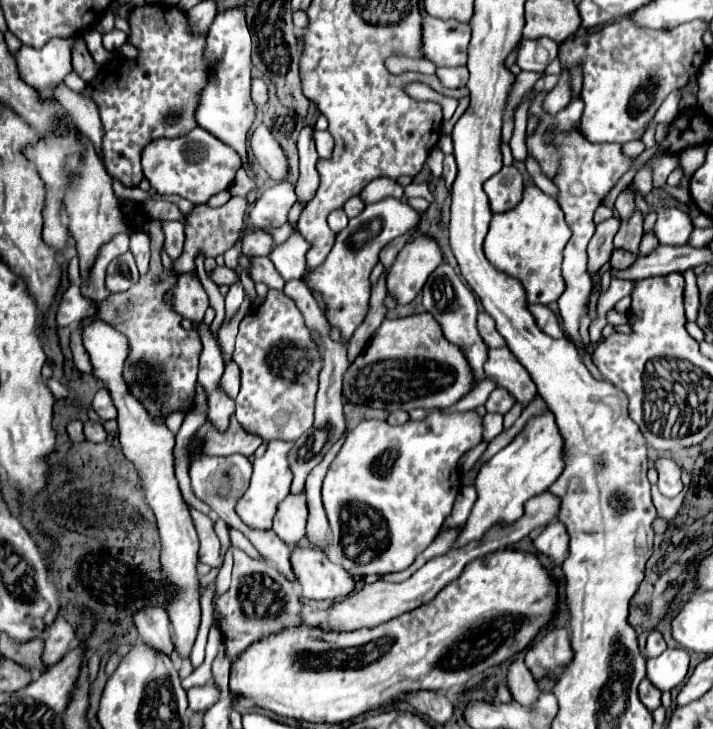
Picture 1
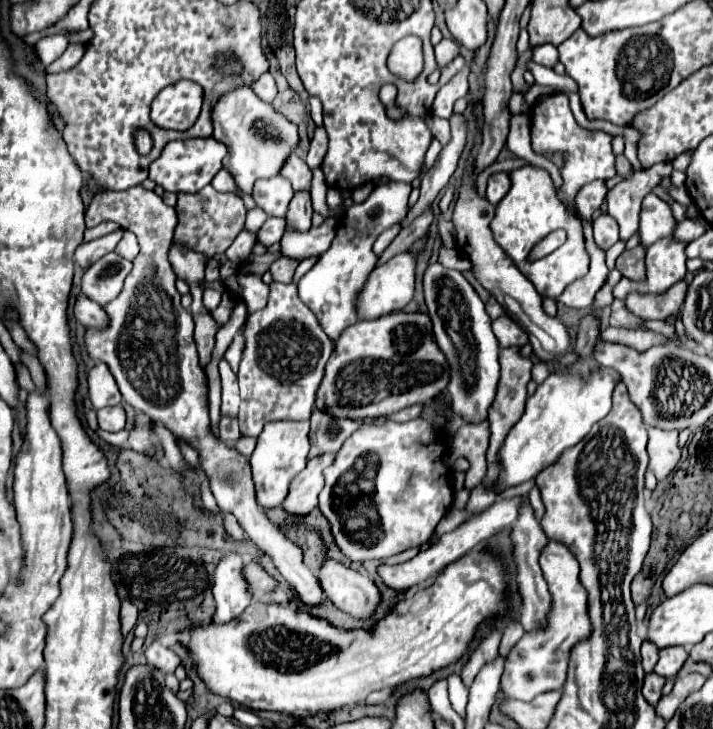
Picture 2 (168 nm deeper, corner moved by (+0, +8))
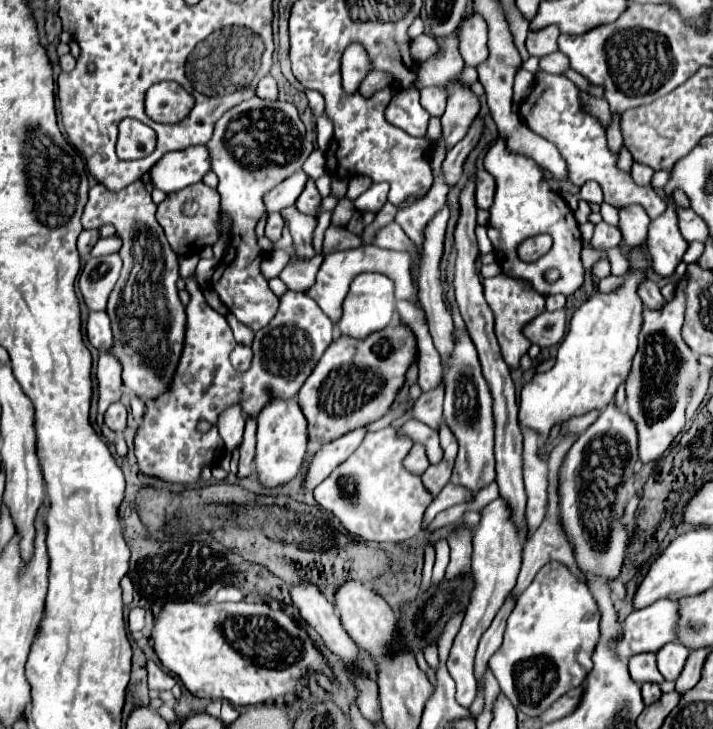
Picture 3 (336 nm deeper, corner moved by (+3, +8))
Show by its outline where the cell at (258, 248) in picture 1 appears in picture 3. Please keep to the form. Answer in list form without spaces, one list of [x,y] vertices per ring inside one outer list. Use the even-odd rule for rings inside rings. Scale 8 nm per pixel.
[[[269,213],[267,227],[265,227],[265,237],[275,243],[275,241],[281,239],[281,229],[283,229],[283,217],[281,217],[281,213]]]

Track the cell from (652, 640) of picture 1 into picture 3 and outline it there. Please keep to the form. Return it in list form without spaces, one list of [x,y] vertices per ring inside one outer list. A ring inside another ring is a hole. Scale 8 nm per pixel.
[[[643,653],[643,655],[631,657],[629,659],[629,675],[639,685],[643,685],[643,683],[663,683],[665,681],[663,675],[657,669],[655,653]]]

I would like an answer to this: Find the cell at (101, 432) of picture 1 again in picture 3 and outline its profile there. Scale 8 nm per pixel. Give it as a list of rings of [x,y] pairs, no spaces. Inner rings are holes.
[[[113,403],[105,413],[105,425],[113,431],[125,431],[127,427],[127,409],[123,403]]]

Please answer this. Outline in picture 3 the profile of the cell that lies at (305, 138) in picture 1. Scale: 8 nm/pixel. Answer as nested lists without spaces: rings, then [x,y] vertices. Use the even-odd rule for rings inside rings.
[[[287,207],[287,211],[281,211],[281,215],[289,223],[295,255],[301,259],[315,257],[313,231],[317,227],[317,219],[311,219],[309,215],[299,215],[299,211],[295,207]]]

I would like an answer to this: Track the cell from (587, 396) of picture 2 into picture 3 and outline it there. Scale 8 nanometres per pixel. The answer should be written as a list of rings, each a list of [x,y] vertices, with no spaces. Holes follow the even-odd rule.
[[[641,247],[631,249],[627,259],[629,269],[623,275],[621,287],[609,293],[595,291],[573,313],[567,335],[559,345],[555,367],[547,373],[537,373],[521,391],[519,423],[535,429],[543,439],[547,439],[555,423],[607,407],[631,369],[631,355],[637,351],[637,335],[643,325],[643,301],[637,289],[647,277],[649,263]]]

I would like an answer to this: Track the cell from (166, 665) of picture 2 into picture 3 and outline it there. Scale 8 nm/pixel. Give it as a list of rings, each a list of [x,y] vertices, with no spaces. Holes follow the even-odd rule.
[[[153,661],[147,663],[147,671],[149,671],[149,689],[155,689],[155,691],[169,691],[169,689],[173,689],[173,685],[177,683],[171,673],[159,669]]]

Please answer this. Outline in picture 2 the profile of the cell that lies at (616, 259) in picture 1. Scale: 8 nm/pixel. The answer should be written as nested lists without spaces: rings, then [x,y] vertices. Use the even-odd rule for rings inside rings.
[[[638,245],[636,249],[626,249],[618,259],[616,259],[616,269],[628,277],[628,279],[642,279],[646,273],[644,267],[644,247]]]

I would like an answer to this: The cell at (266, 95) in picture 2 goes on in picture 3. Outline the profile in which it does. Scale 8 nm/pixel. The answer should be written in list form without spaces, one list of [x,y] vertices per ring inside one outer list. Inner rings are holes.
[[[271,75],[263,77],[259,81],[259,87],[257,87],[257,95],[263,97],[263,99],[277,99],[277,83]]]

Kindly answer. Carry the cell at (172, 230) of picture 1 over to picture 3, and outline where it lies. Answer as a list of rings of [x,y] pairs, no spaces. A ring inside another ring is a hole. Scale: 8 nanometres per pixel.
[[[195,277],[187,279],[187,291],[191,293],[191,301],[187,305],[185,343],[173,381],[167,393],[145,401],[145,415],[135,433],[135,457],[139,471],[143,475],[151,475],[177,485],[197,483],[205,465],[211,467],[221,461],[225,453],[225,443],[217,427],[207,433],[199,433],[197,423],[201,419],[217,423],[219,415],[225,409],[241,401],[243,391],[241,373],[235,371],[229,359],[237,343],[227,319],[207,305]]]

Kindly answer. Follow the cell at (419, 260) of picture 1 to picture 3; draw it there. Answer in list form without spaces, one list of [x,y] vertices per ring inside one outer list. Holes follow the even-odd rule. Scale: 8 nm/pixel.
[[[361,273],[353,279],[351,289],[341,305],[343,313],[337,321],[339,333],[353,337],[353,339],[367,339],[371,333],[381,331],[393,321],[395,315],[395,295],[393,295],[393,283],[383,273]]]

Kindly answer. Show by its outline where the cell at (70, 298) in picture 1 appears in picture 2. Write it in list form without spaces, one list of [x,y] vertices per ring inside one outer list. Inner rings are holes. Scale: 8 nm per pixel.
[[[80,293],[76,297],[74,317],[84,327],[104,327],[106,325],[106,313],[102,311],[102,307],[98,307],[98,303],[92,301],[92,299],[88,299],[84,293]]]

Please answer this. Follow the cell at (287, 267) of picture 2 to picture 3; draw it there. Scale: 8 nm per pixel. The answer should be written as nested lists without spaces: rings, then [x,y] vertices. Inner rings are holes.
[[[317,255],[315,259],[309,259],[307,263],[293,257],[289,267],[283,271],[281,279],[287,283],[291,291],[307,291],[315,283],[315,275],[321,267],[321,261],[323,261],[323,255]]]

